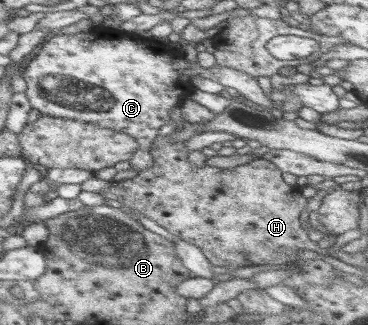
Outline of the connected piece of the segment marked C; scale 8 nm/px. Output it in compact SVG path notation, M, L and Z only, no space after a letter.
M58 32L51 39L44 40L41 48L28 65L20 72L25 80L26 91L23 93L29 101L29 106L42 115L53 117L56 114L62 119L73 119L82 123L92 124L99 128L130 136L137 143L134 157L128 159L132 170L141 172L152 166L154 160L149 155L150 145L157 138L158 129L170 123L170 113L179 103L187 99L192 92L192 78L206 78L220 84L224 89L231 91L253 104L268 108L274 103L264 96L255 78L243 72L228 67L202 68L198 63L190 63L182 56L180 50L166 46L164 41L133 40L128 38L108 38L104 32L96 34L87 32L64 34Z

